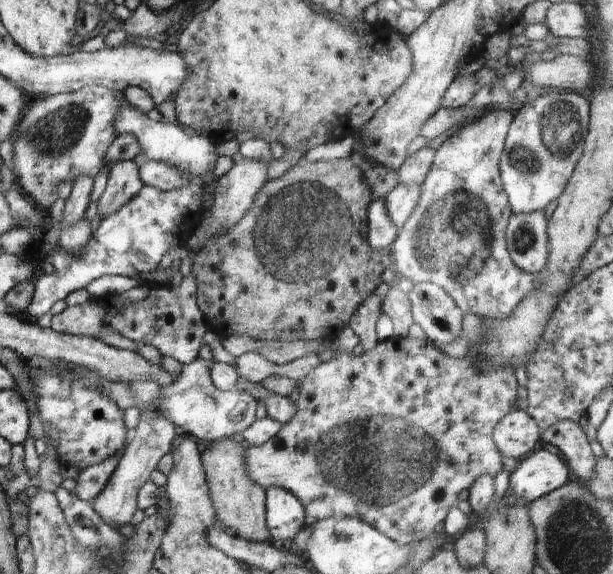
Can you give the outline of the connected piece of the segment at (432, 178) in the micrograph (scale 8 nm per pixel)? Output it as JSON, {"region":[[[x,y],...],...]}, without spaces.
{"region":[[[505,108],[483,109],[477,122],[461,126],[435,150],[431,168],[420,186],[419,202],[391,244],[396,279],[405,277],[414,285],[432,281],[454,298],[464,314],[471,312],[489,320],[508,317],[523,297],[542,285],[545,276],[545,270],[535,274],[517,267],[506,245],[505,231],[513,212],[503,190],[500,160],[514,115]]]}

